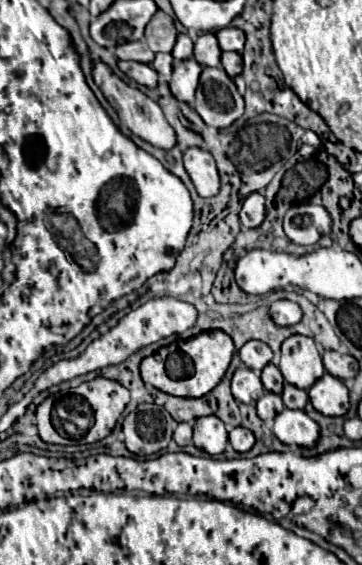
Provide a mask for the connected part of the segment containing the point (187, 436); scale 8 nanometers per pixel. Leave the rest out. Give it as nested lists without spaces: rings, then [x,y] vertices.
[[[180,422],[174,430],[174,440],[178,446],[186,446],[192,442],[192,426],[186,422]]]

